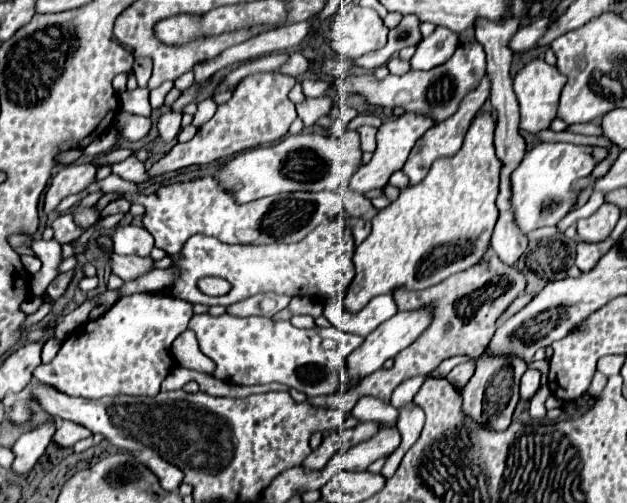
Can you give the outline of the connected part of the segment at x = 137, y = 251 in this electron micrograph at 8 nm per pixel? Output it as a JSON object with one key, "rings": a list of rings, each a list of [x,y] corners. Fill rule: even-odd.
{"rings":[[[133,224],[115,228],[115,234],[113,234],[113,252],[115,254],[149,256],[151,248],[153,248],[153,240],[145,228],[137,228]]]}

